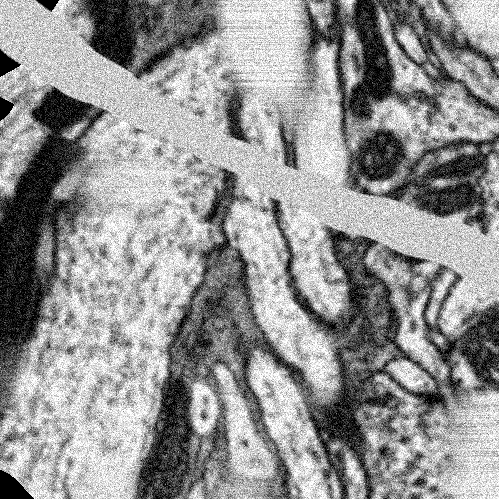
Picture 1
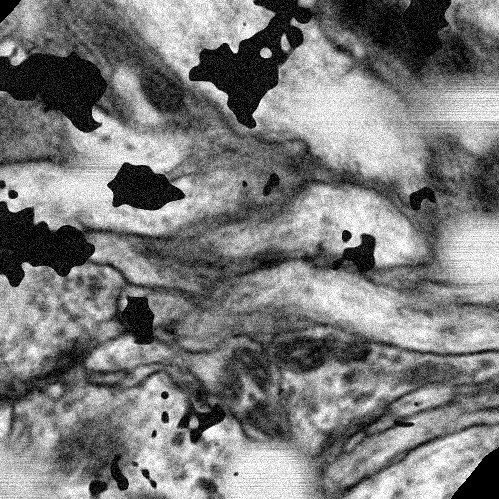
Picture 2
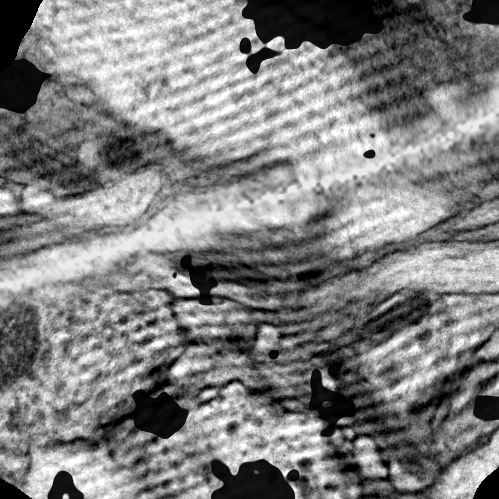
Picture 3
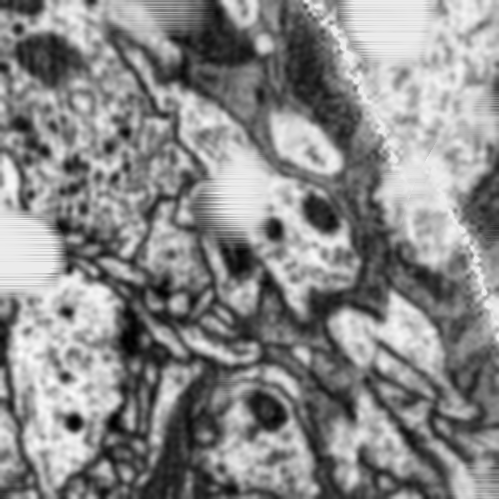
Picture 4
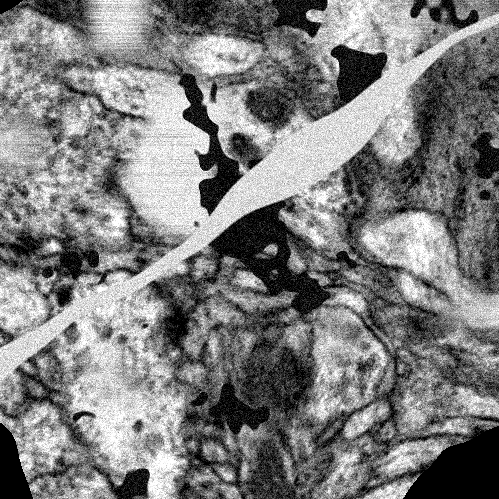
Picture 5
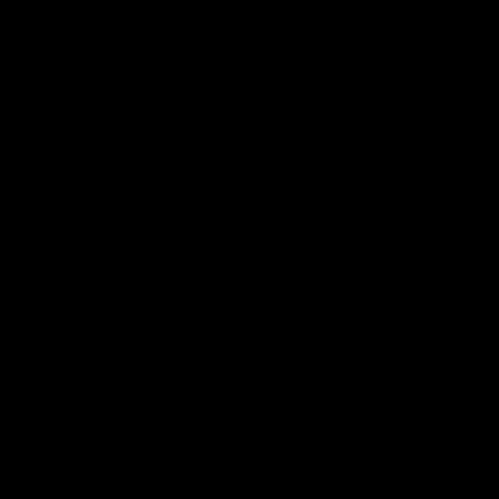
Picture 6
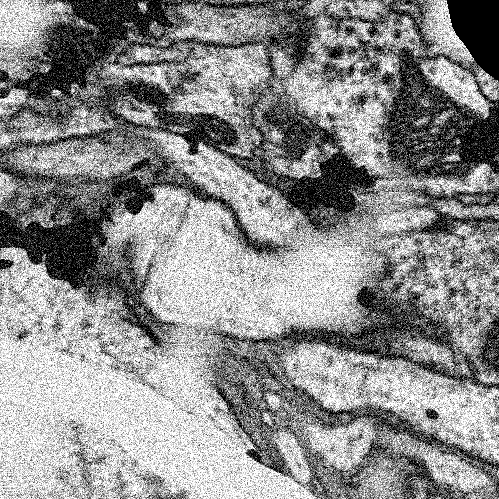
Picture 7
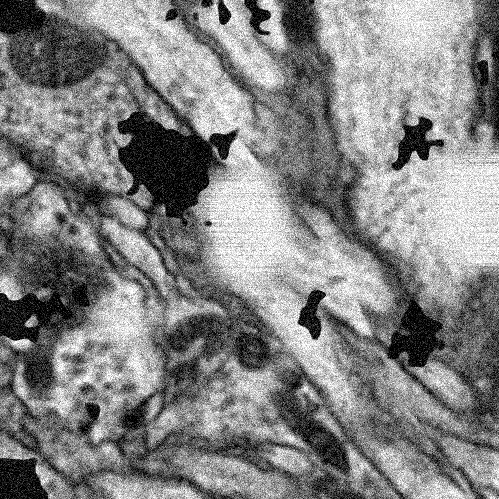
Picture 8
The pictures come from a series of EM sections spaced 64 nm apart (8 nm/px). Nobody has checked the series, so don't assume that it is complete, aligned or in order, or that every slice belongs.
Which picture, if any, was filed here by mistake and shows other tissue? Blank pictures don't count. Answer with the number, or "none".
none

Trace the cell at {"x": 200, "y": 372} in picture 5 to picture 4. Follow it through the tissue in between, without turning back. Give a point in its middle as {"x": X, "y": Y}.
{"x": 129, "y": 421}

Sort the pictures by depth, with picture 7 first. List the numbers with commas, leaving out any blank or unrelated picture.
7, 1, 8, 2, 3, 4, 5

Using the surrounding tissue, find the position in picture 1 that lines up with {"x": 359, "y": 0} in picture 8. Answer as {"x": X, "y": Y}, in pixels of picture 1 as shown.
{"x": 121, "y": 384}

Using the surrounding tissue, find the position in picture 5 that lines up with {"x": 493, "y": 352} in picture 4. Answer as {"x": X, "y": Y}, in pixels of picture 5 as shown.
{"x": 498, "y": 224}

